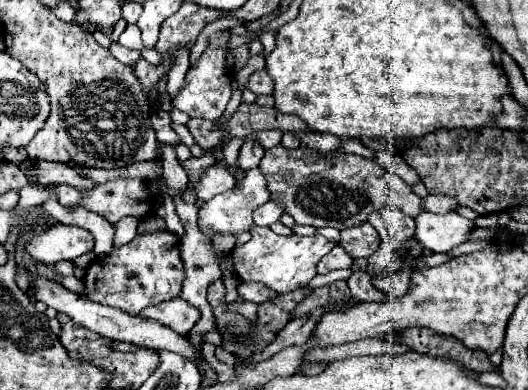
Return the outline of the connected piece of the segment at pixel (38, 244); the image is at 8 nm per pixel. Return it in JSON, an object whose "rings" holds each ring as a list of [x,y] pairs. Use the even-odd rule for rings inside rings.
{"rings":[[[56,223],[50,229],[34,235],[26,249],[36,261],[54,265],[58,261],[74,261],[76,257],[90,253],[94,249],[94,237],[82,227]]]}

